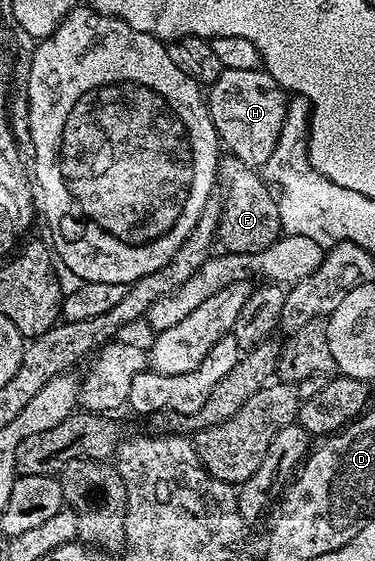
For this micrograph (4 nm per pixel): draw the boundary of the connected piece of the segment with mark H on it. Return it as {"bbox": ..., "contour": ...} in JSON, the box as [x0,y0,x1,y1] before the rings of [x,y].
{"bbox":[205,68,288,168],"contour":[[[233,68],[221,72],[219,79],[210,83],[205,94],[207,110],[219,133],[220,143],[229,149],[230,157],[241,160],[252,168],[266,167],[269,156],[279,149],[279,138],[287,115],[288,91],[266,68],[242,70]]]}

